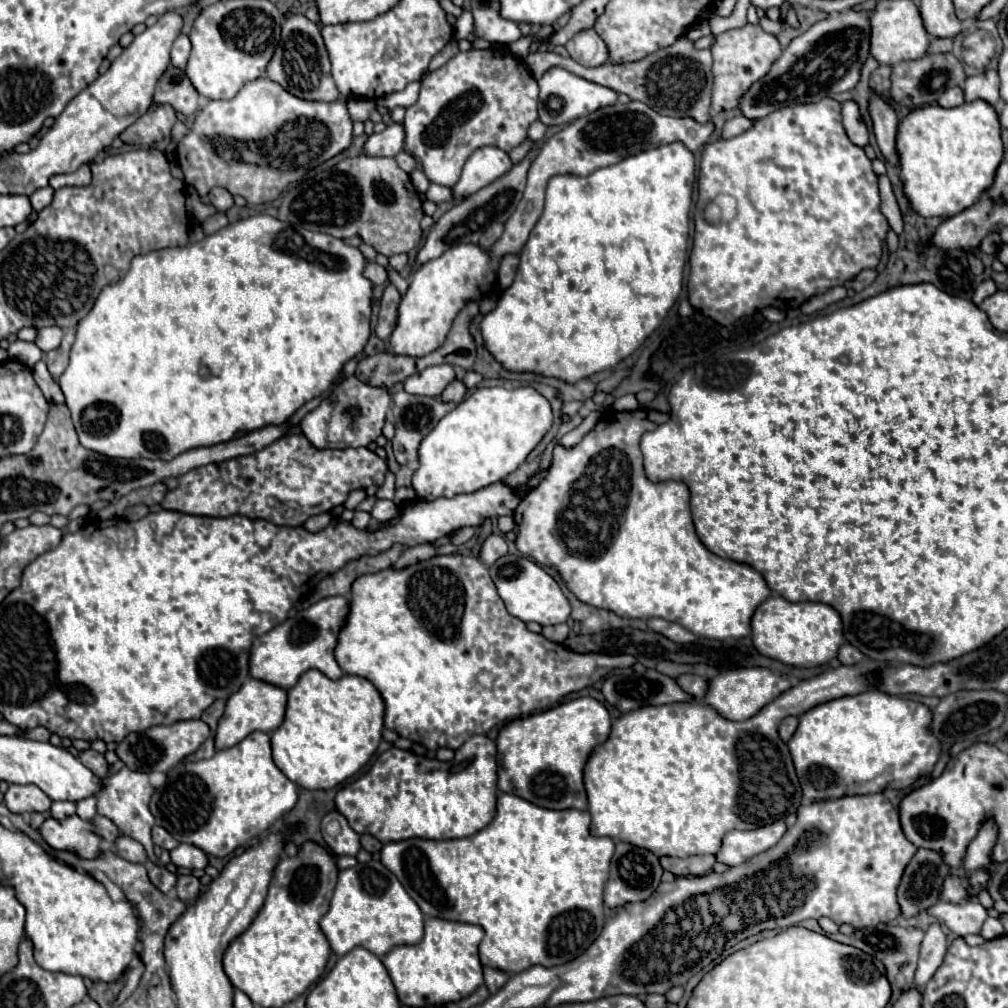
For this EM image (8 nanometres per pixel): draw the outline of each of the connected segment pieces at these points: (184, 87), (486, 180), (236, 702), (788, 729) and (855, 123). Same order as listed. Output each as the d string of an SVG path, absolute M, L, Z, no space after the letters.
M170 66L156 84L154 102L170 104L176 112L188 116L188 114L196 114L196 110L200 108L200 94L192 86L184 70L176 70L176 66Z
M482 146L480 150L474 150L468 162L464 164L462 176L452 188L454 196L468 198L470 194L478 192L480 188L504 176L510 168L512 168L512 162L504 150L496 146Z
M250 678L250 682L246 682L226 702L224 716L220 718L218 730L214 734L216 748L232 748L256 730L274 732L280 726L280 722L284 722L284 710L286 710L286 690L284 688L274 686L270 682L264 682L264 680Z
M796 716L784 718L782 724L780 724L780 738L782 738L784 742L788 742L788 740L792 738L792 734L796 732L796 728L798 728L798 718L796 718Z
M846 100L842 102L842 126L848 134L848 138L864 148L868 144L868 128L860 116L860 110L858 110L858 104L854 100Z

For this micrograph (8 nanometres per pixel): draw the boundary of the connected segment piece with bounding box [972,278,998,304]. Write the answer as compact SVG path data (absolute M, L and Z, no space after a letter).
M986 278L986 280L982 280L980 282L980 286L974 290L974 296L972 296L972 302L974 304L980 304L986 296L990 296L990 294L994 294L998 288L996 288L996 284L990 280L990 278Z

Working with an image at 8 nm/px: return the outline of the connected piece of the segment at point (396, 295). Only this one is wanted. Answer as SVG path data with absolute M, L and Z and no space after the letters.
M394 284L386 286L384 296L380 300L380 314L378 314L378 324L376 324L376 336L380 340L388 340L396 320L398 320L398 304L400 304L400 292L396 290Z

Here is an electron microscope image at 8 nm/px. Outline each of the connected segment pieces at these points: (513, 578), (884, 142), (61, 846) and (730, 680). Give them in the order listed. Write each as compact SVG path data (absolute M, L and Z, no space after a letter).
M502 556L490 566L490 576L498 588L500 598L506 604L506 610L524 620L524 622L538 622L542 626L562 624L570 616L570 602L564 596L560 584L534 560L526 556Z
M872 94L870 98L870 116L874 124L874 134L878 140L878 148L884 154L884 158L898 166L898 152L896 152L896 134L898 134L898 116L892 110L888 102L884 102L878 94Z
M78 816L64 820L46 818L40 826L40 834L54 850L72 850L82 858L94 858L100 852L102 838L92 832L90 822Z
M736 668L712 678L704 700L728 720L748 720L788 688L792 688L792 682L784 676L770 672L768 668Z

